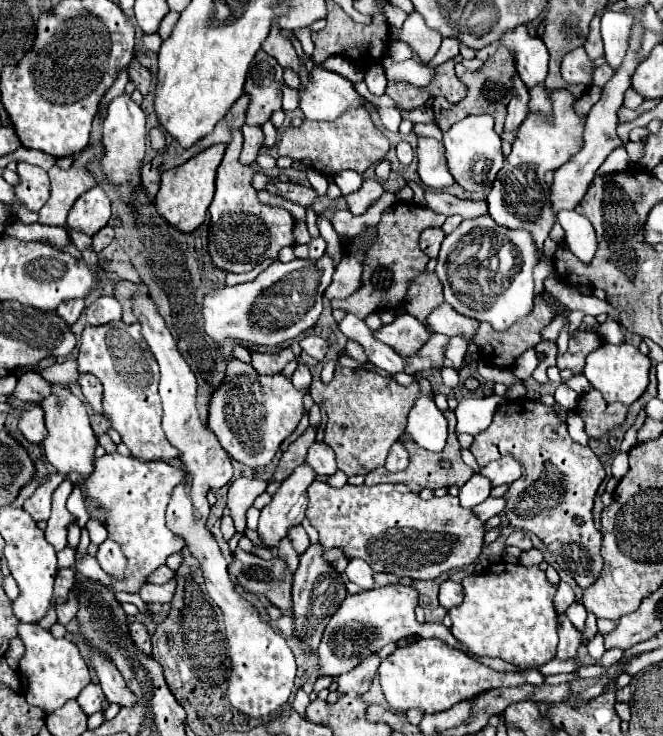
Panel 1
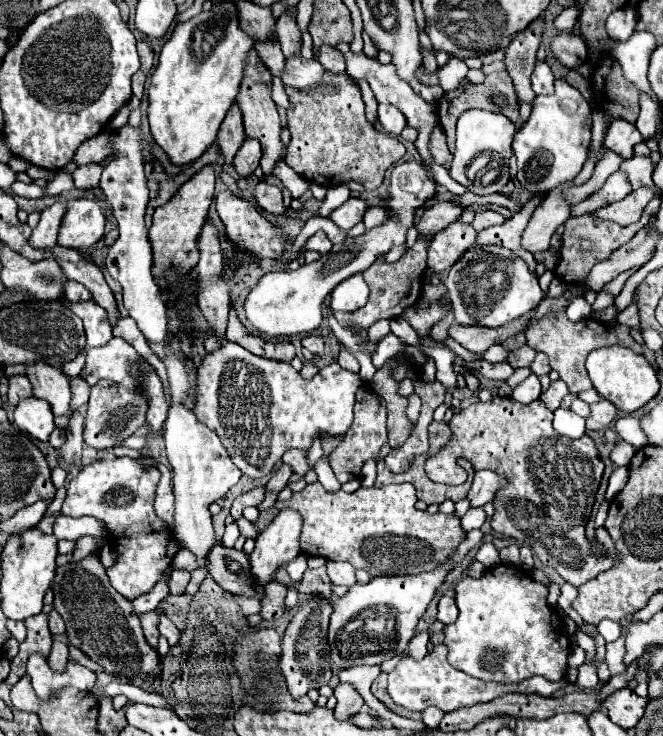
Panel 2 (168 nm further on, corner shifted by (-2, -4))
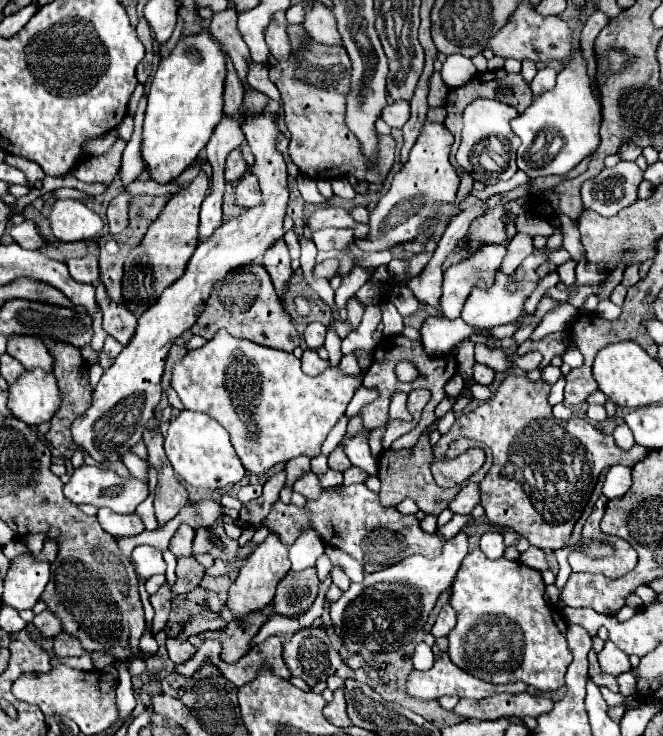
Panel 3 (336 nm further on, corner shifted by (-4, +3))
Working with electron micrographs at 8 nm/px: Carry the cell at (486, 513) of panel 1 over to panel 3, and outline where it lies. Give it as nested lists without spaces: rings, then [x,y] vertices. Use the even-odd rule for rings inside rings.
[[[453,516],[445,526],[437,528],[437,534],[441,536],[441,540],[451,540],[469,520],[471,520],[471,516]]]

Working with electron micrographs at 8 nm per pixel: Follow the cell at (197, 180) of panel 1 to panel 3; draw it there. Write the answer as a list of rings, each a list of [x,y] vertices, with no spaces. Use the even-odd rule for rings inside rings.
[[[199,174],[189,184],[189,188],[171,196],[159,218],[149,226],[139,246],[133,248],[131,254],[127,256],[123,272],[123,304],[129,308],[129,312],[139,316],[141,312],[147,310],[147,304],[153,304],[167,286],[171,286],[175,280],[183,276],[185,266],[199,244],[197,236],[199,208],[207,196],[207,190],[209,178],[205,174]]]

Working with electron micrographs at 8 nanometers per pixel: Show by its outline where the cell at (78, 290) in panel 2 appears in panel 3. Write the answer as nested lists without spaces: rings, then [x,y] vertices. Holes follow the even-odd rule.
[[[87,254],[83,258],[73,258],[67,262],[69,266],[69,272],[71,276],[77,280],[77,282],[83,282],[83,284],[97,284],[99,280],[99,266],[97,266],[97,258]]]

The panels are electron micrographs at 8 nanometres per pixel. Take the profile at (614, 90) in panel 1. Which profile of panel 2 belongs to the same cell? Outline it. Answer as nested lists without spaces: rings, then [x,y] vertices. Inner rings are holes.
[[[563,187],[551,189],[547,199],[533,211],[523,233],[521,245],[531,253],[543,253],[549,247],[551,235],[571,217],[571,203],[565,199]]]

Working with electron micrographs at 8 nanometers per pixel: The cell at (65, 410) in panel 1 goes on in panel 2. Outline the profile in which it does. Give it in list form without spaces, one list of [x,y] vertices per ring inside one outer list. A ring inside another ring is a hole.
[[[35,363],[27,365],[27,377],[33,383],[33,395],[37,399],[45,399],[55,417],[73,417],[75,411],[71,407],[71,385],[59,369],[45,363]]]

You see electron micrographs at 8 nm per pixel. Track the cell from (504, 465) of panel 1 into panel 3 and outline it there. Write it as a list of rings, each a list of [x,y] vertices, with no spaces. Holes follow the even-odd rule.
[[[467,484],[449,504],[447,510],[453,514],[471,514],[473,506],[479,502],[479,486],[477,484]]]

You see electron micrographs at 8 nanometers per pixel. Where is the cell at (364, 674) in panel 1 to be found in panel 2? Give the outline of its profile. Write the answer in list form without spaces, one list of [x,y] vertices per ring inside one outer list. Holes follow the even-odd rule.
[[[341,683],[335,687],[335,697],[337,697],[337,707],[335,707],[335,717],[337,719],[349,719],[353,713],[361,711],[365,705],[363,697],[357,693],[357,689],[351,683]]]

